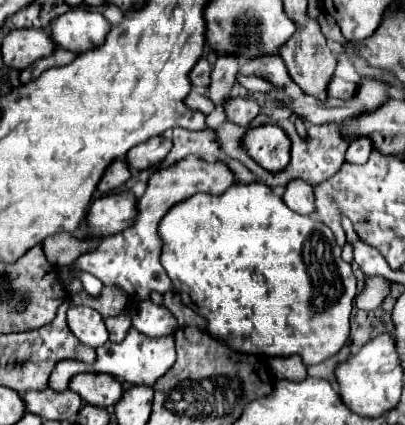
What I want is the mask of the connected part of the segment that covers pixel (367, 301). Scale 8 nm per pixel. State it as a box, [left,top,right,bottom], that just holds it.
[356,276,388,310]

